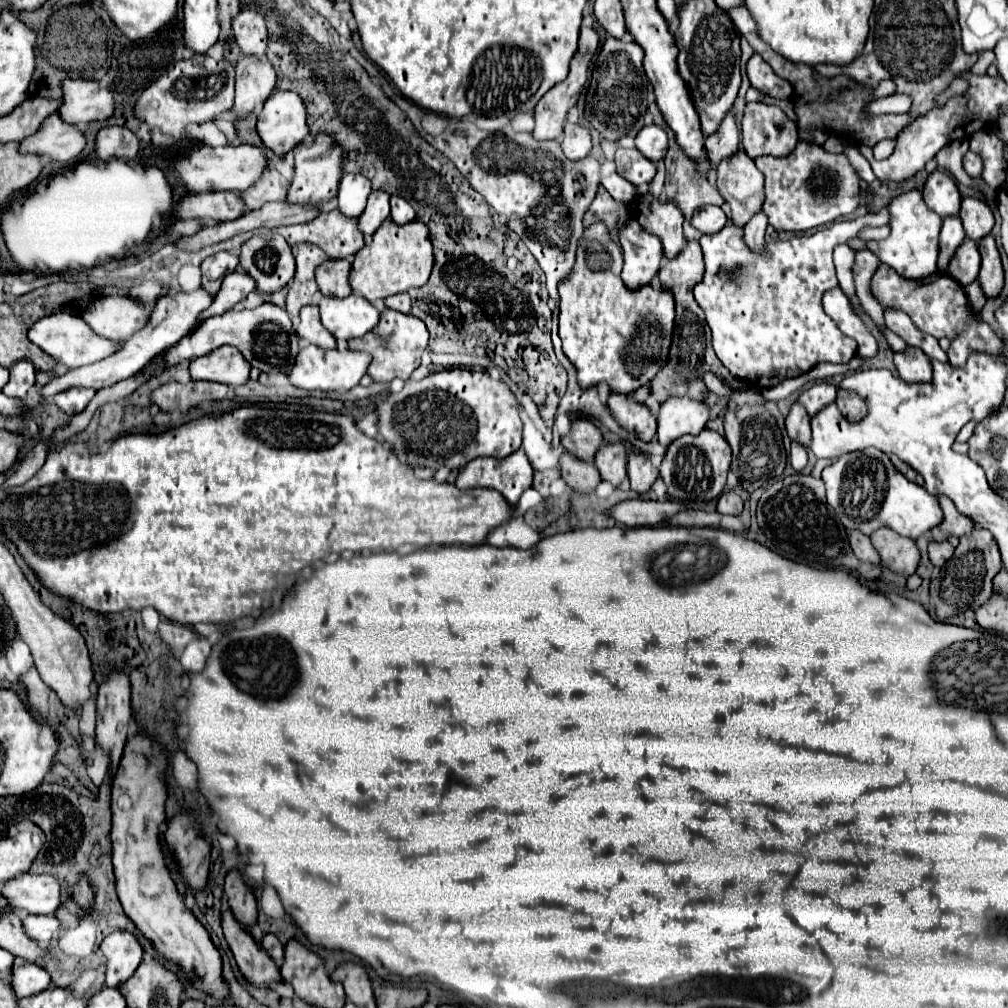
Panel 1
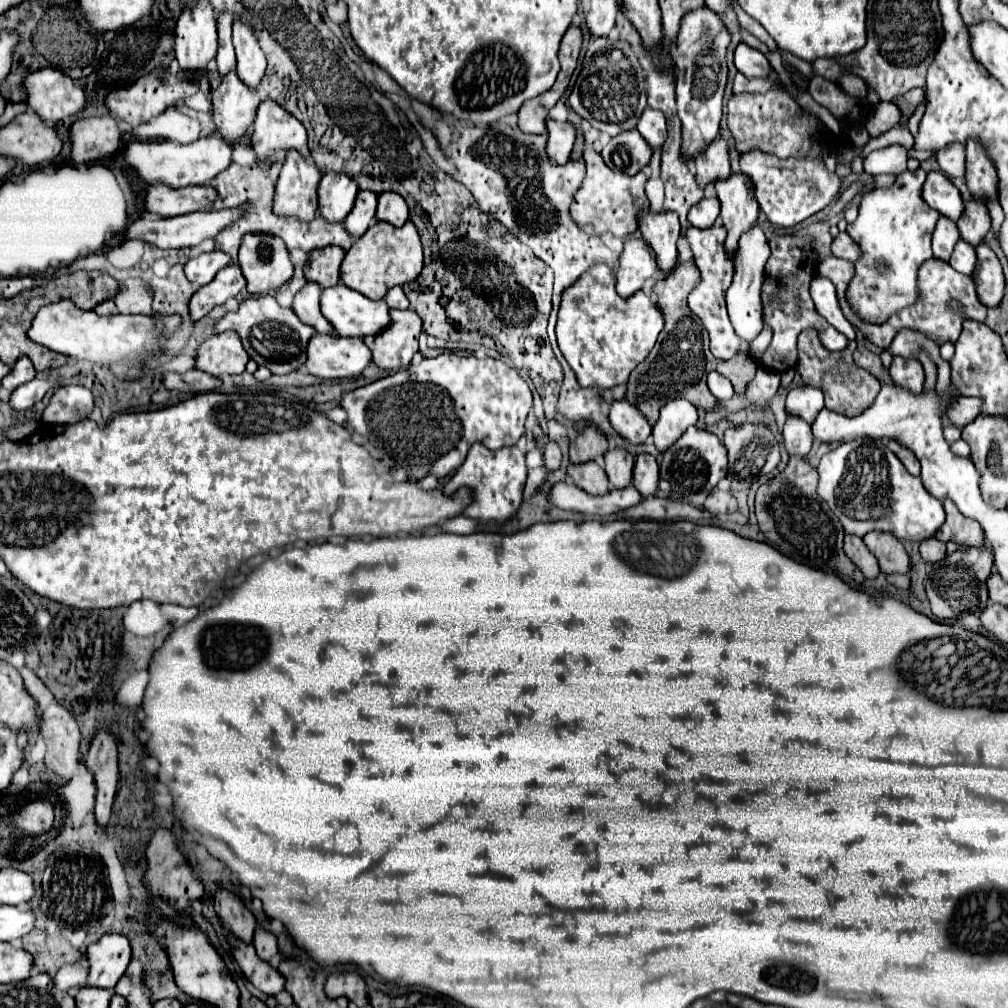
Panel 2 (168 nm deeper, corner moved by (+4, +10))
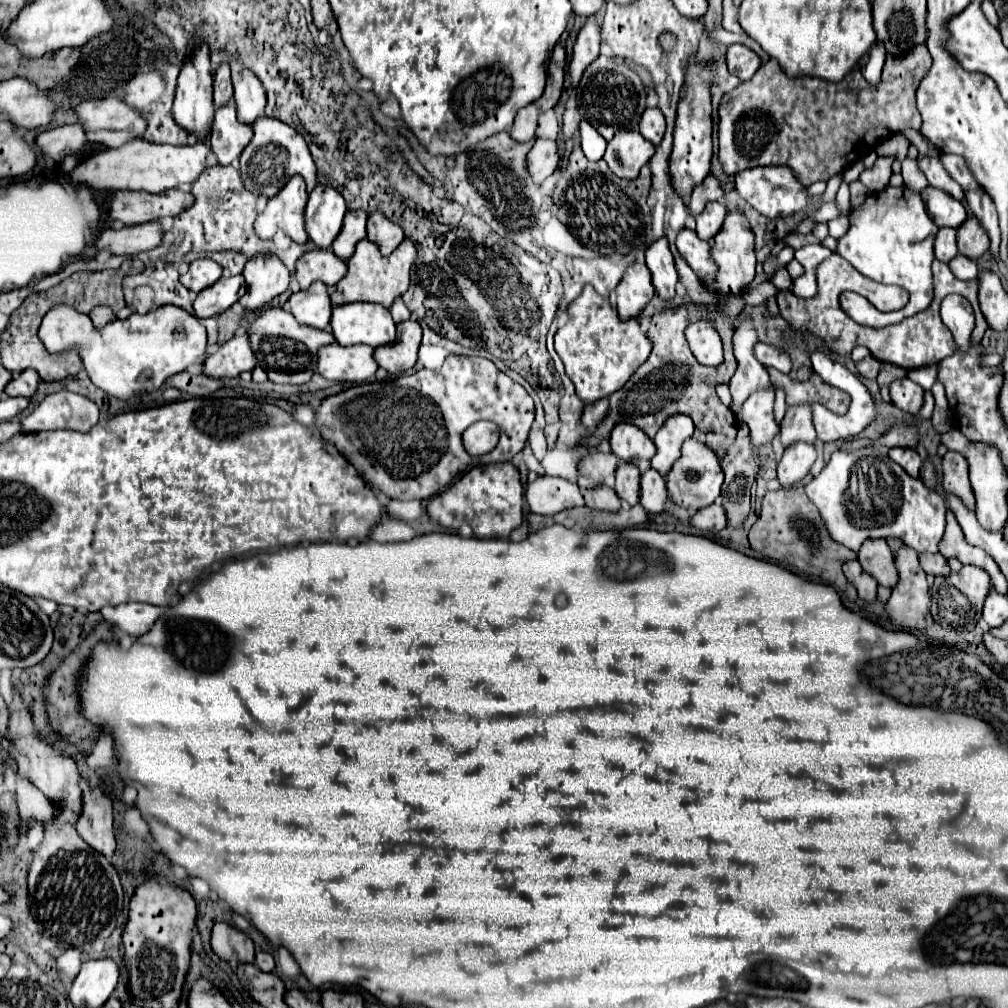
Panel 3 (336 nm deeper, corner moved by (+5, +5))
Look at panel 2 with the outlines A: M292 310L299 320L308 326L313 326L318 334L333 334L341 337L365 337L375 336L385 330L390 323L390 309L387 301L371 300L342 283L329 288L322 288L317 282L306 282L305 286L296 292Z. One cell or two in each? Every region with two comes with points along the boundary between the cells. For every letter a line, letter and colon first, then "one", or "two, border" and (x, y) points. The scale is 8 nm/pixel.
A: two, border (324, 289), (319, 297), (319, 309), (332, 325), (333, 331)

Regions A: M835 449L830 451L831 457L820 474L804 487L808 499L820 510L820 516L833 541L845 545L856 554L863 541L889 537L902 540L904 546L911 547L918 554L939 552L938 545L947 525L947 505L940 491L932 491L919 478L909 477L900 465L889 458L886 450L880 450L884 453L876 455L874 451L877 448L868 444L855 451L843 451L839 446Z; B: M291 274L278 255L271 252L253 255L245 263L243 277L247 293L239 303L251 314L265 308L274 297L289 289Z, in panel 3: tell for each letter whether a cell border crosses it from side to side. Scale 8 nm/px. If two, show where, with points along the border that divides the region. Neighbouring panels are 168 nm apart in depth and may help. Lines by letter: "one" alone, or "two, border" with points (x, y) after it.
A: one
B: one

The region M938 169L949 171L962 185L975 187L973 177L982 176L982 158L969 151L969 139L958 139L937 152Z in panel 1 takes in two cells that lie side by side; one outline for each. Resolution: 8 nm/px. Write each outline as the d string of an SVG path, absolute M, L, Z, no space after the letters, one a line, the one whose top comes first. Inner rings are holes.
M958 139L937 152L934 157L938 163L938 169L949 171L962 185L975 187L972 177L965 173L962 166L964 154L969 151L969 139Z
M973 151L964 154L962 166L970 177L982 176L982 158Z

